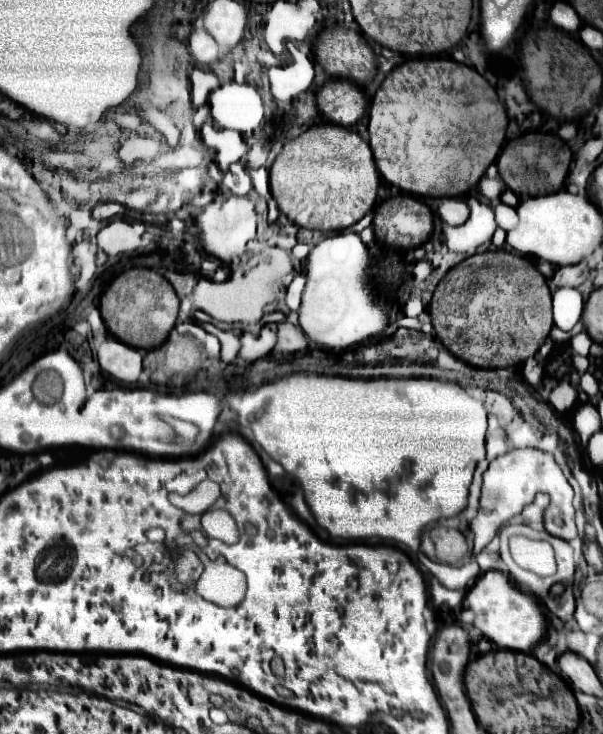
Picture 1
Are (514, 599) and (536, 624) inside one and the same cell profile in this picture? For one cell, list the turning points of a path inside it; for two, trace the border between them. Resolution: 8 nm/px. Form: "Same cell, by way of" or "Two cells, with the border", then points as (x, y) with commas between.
Same cell, by way of (530, 608)

